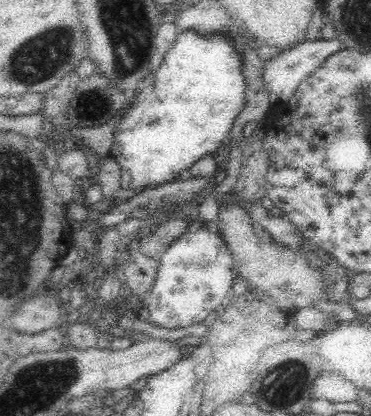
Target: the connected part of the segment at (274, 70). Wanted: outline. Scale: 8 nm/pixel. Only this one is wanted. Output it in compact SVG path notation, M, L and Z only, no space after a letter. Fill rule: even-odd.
M313 34L307 41L290 46L286 50L272 52L268 60L264 61L263 90L268 94L270 102L275 102L276 104L289 100L295 89L299 87L299 84L309 74L313 74L317 68L321 68L320 66L325 62L326 58L345 49L345 46L339 40L321 40L320 38L315 40L315 38L318 37Z

